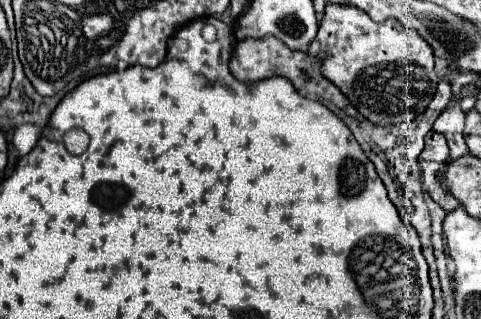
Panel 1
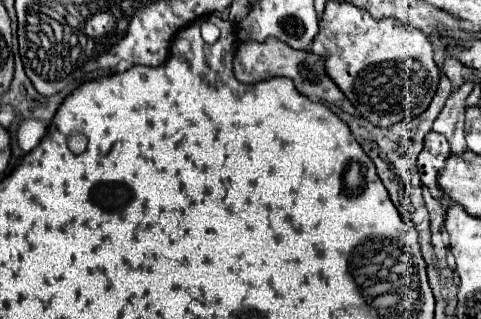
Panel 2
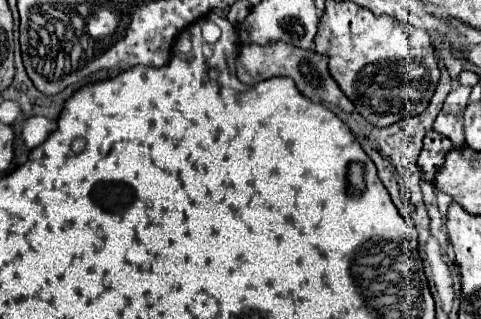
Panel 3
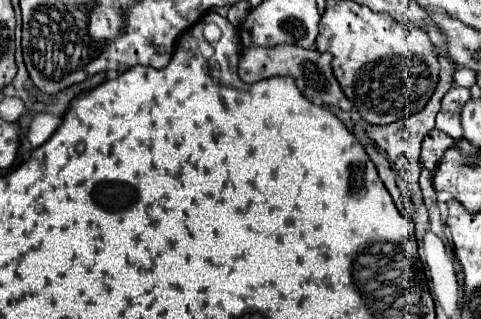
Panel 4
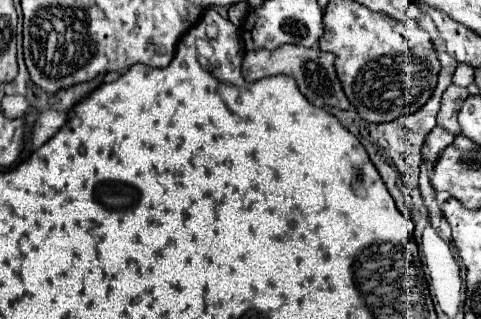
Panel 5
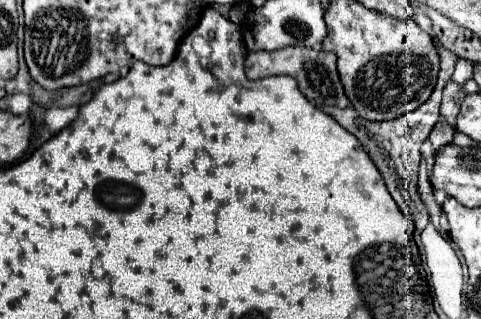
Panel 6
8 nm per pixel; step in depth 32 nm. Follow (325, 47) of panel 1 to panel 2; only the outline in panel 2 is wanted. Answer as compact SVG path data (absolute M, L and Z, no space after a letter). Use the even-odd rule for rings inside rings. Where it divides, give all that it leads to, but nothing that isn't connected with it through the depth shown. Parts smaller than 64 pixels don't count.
M350 2L326 4L324 16L320 20L320 32L316 34L310 50L326 60L324 70L328 72L328 76L354 104L356 112L370 120L374 126L392 126L422 114L428 108L440 80L440 70L434 62L432 44L420 30L400 24L400 20L396 18L374 20L366 10L356 8Z

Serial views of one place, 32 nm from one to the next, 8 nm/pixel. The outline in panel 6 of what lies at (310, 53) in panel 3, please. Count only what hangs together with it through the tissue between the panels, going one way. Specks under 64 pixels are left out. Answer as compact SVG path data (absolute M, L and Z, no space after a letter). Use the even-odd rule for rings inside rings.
M288 46L288 48L280 48L280 50L258 50L258 52L248 52L246 60L244 60L244 72L248 74L248 80L260 80L260 78L268 78L268 76L276 76L276 74L288 74L292 78L296 78L300 92L314 102L316 106L338 106L338 108L346 108L350 102L344 94L342 82L338 78L338 70L336 70L336 54L332 52L324 52L324 50L308 50L304 46Z

